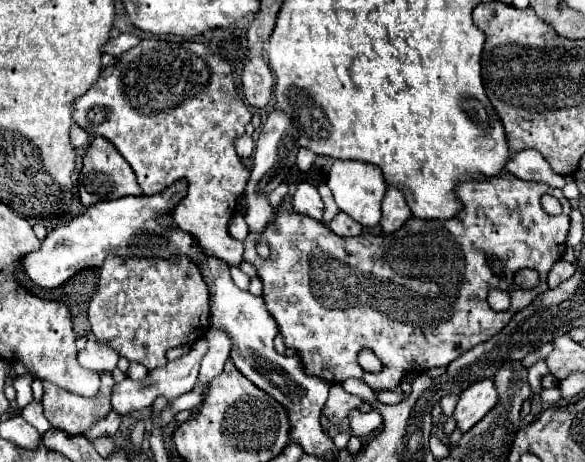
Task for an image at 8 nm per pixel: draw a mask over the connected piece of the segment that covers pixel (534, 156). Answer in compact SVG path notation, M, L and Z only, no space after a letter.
M522 150L514 154L512 160L506 164L506 170L522 180L534 180L550 188L564 188L568 182L566 176L556 174L550 164L546 164L544 156L538 150Z

